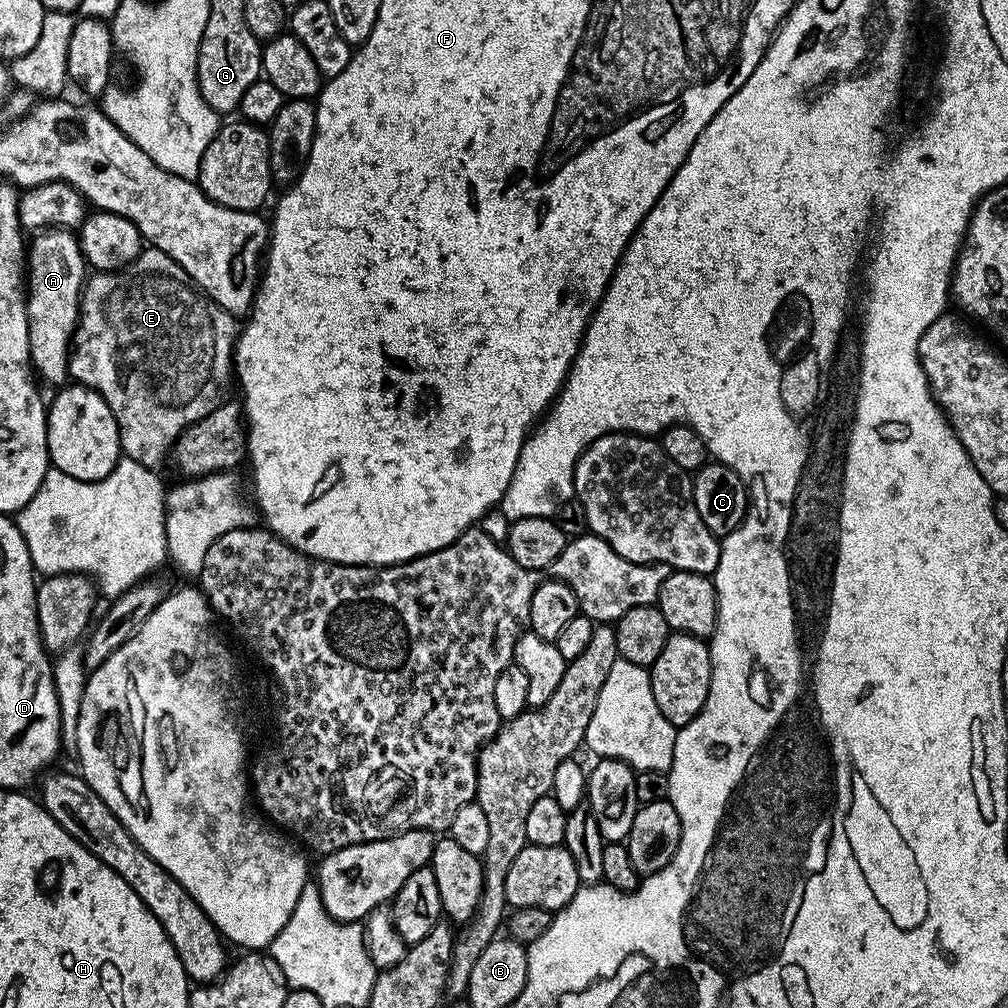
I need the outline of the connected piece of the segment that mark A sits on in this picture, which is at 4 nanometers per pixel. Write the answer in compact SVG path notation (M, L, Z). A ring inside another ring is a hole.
M50 228L31 237L26 248L28 355L35 375L41 381L49 380L55 386L60 386L69 379L68 358L74 343L85 283L86 261L75 231Z

